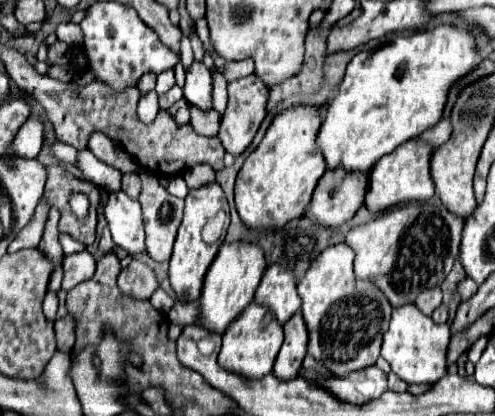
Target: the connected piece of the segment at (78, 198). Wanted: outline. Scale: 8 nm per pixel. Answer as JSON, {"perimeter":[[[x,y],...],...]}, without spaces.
{"perimeter":[[[76,192],[76,194],[70,194],[70,200],[68,200],[74,216],[78,220],[84,220],[88,216],[88,208],[90,208],[90,200],[88,200],[88,194],[84,192]]]}

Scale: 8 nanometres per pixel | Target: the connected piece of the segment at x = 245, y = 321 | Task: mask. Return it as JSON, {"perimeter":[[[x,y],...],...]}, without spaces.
{"perimeter":[[[250,304],[242,316],[238,316],[230,328],[224,332],[222,336],[222,350],[218,354],[218,364],[228,370],[234,372],[246,380],[258,380],[264,378],[266,374],[272,372],[276,354],[282,346],[284,334],[282,334],[282,326],[278,322],[274,322],[274,318],[268,316],[268,310],[258,306],[258,304]]]}

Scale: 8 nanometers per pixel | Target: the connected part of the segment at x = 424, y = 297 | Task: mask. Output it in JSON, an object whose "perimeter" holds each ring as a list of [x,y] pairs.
{"perimeter":[[[434,286],[434,288],[426,288],[426,290],[422,290],[422,294],[418,296],[418,300],[414,302],[424,314],[432,314],[434,312],[434,308],[438,308],[440,304],[442,304],[442,290],[438,288],[438,286]]]}

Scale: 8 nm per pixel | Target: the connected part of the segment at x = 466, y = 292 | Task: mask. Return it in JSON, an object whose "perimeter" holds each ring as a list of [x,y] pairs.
{"perimeter":[[[464,278],[464,280],[460,280],[458,282],[458,286],[456,286],[456,290],[458,290],[458,294],[462,296],[462,300],[468,300],[474,292],[476,292],[476,288],[478,288],[478,284],[472,280],[472,278]]]}

